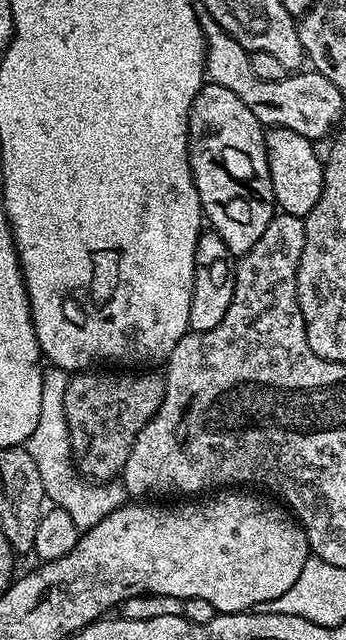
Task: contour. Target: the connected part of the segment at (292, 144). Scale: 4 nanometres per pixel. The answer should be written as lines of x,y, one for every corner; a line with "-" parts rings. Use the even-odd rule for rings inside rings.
275,127
265,129
265,146
276,208
280,212
304,219
311,211
311,207
319,203
319,195
323,191
325,178
323,161
317,155
314,142
299,135
299,131
291,131
287,127

